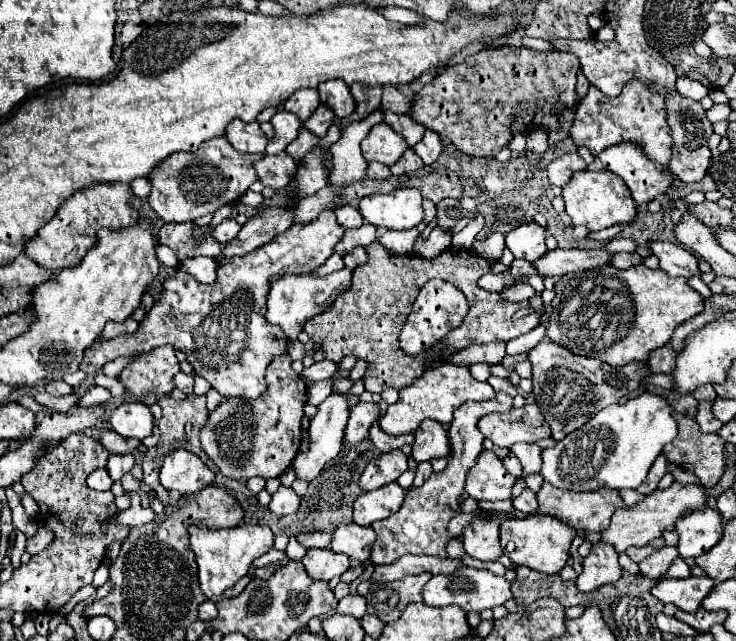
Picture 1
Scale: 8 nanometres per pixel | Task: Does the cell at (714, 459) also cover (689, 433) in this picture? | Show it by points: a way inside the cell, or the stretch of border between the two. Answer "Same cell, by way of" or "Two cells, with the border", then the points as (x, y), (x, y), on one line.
Same cell, by way of (703, 447)

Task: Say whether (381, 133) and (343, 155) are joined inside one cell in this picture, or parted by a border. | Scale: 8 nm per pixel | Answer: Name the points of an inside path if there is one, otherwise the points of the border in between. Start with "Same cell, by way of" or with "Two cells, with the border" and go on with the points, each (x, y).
Two cells, with the border (369, 163), (362, 154), (362, 142), (370, 133), (370, 130), (376, 124), (383, 121)

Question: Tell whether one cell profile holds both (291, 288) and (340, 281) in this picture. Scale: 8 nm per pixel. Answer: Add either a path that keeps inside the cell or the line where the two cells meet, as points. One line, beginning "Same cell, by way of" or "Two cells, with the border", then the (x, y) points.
Same cell, by way of (315, 283)

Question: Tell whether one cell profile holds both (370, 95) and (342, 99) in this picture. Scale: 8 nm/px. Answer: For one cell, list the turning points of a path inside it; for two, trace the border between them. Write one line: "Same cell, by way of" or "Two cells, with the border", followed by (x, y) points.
Two cells, with the border (342, 119), (347, 118), (348, 116), (350, 116), (350, 114), (353, 114), (354, 110), (356, 109), (356, 101), (352, 96), (350, 87)

